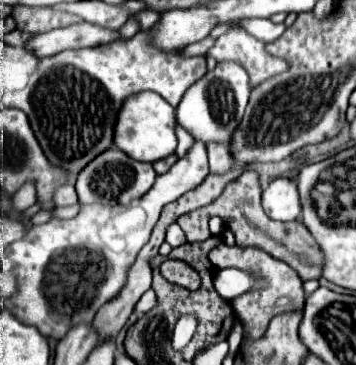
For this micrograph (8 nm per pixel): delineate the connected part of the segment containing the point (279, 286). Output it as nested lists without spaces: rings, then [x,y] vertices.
[[[220,243],[220,245],[216,245],[210,251],[208,259],[218,269],[236,267],[236,269],[260,275],[264,279],[266,287],[248,291],[248,293],[236,297],[236,301],[232,301],[232,309],[234,309],[236,317],[242,321],[248,339],[260,339],[264,335],[264,331],[266,331],[266,327],[268,327],[268,323],[270,323],[272,317],[276,317],[280,313],[290,313],[290,311],[302,311],[304,309],[306,295],[304,295],[304,289],[302,289],[302,279],[298,277],[298,273],[292,267],[288,267],[284,261],[274,259],[266,251],[252,249],[252,247],[250,249],[248,247],[246,249],[242,249],[242,247],[228,247],[226,243]]]

